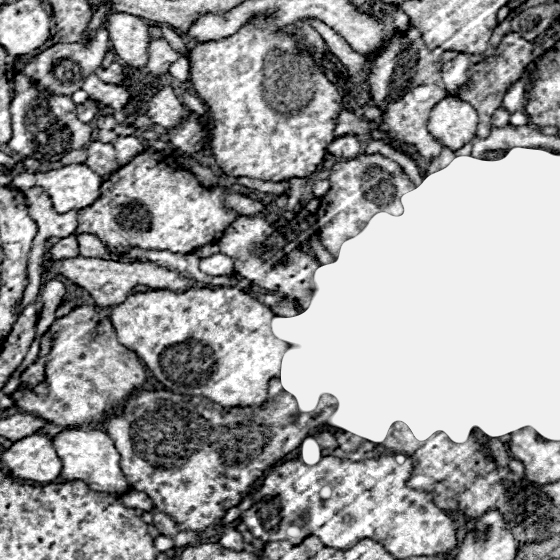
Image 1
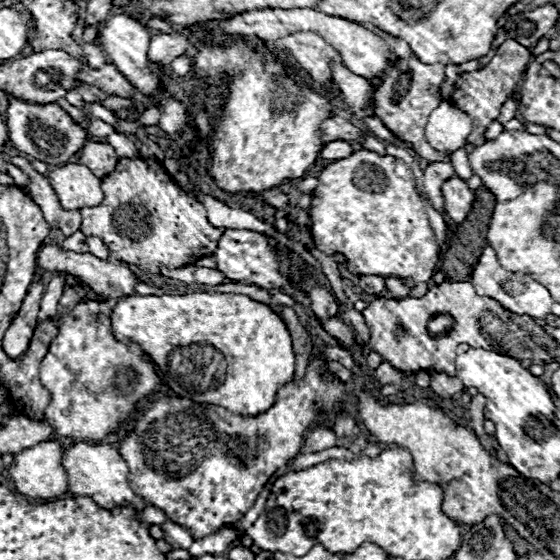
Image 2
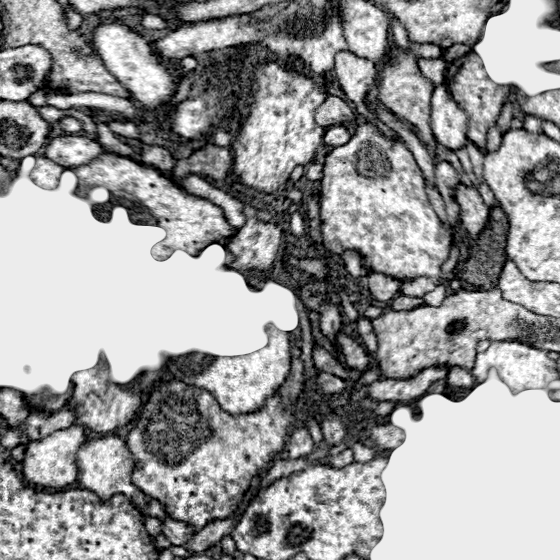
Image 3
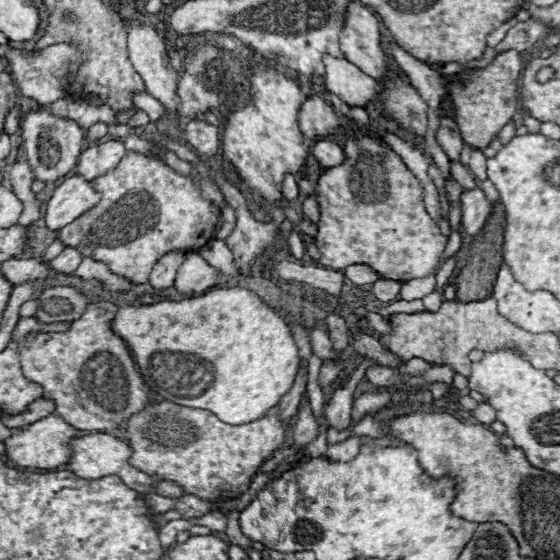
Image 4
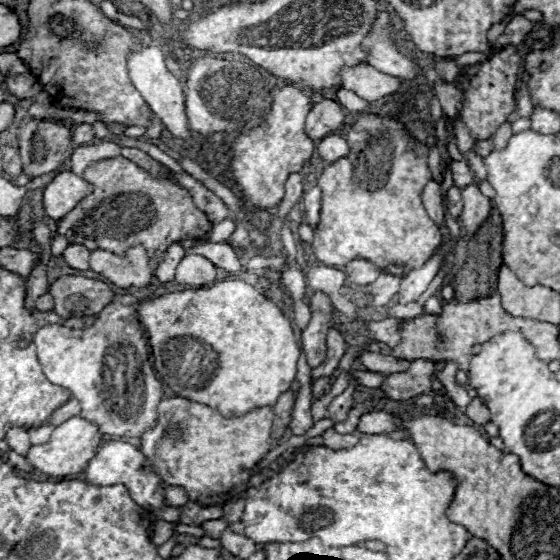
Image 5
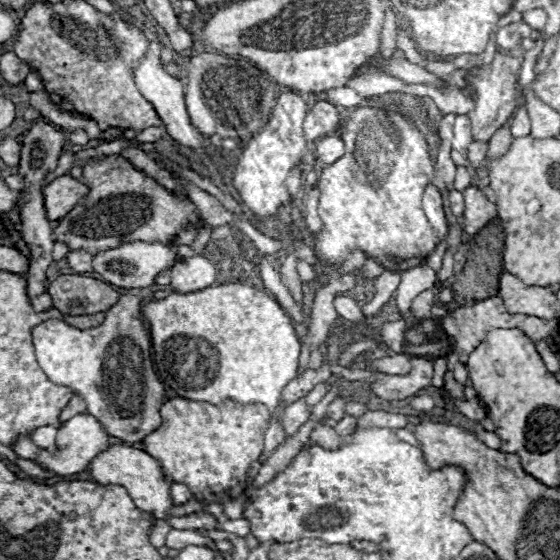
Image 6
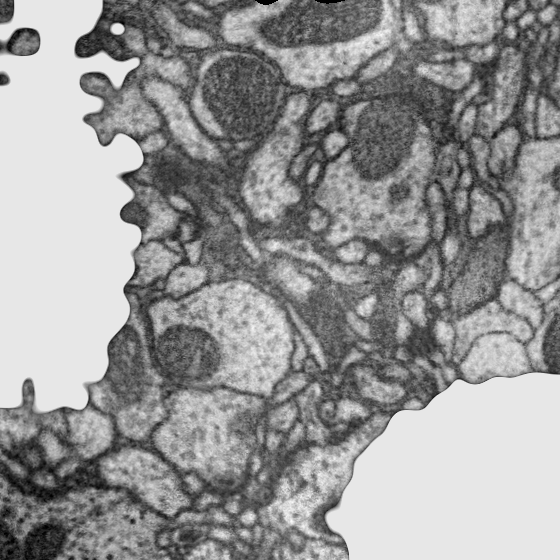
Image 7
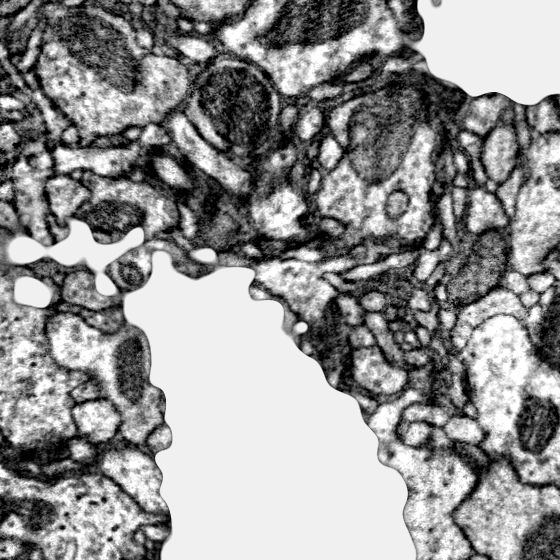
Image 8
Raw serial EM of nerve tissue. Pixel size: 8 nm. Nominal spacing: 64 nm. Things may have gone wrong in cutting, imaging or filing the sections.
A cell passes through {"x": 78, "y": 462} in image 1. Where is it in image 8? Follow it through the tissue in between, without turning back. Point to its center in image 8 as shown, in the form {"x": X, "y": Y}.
{"x": 139, "y": 477}

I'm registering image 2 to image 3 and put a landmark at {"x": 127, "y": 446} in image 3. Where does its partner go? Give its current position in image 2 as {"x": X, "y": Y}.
{"x": 126, "y": 456}

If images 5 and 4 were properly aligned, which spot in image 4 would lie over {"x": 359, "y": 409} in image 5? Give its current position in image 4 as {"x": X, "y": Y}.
{"x": 358, "y": 407}

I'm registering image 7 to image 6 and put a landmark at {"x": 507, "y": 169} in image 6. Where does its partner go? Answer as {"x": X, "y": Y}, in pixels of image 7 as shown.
{"x": 513, "y": 166}

